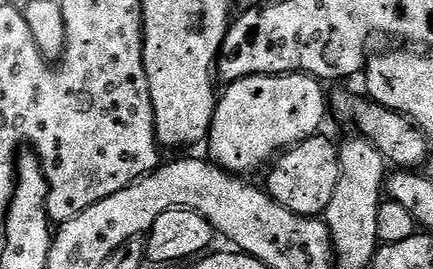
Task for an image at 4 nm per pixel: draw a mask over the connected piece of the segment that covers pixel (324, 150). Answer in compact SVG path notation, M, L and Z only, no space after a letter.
M323 134L310 136L308 140L303 140L294 148L282 153L267 174L265 191L272 200L293 210L293 214L322 217L326 213L329 201L333 199L333 194L337 191L337 178L341 178L336 141L326 140Z

